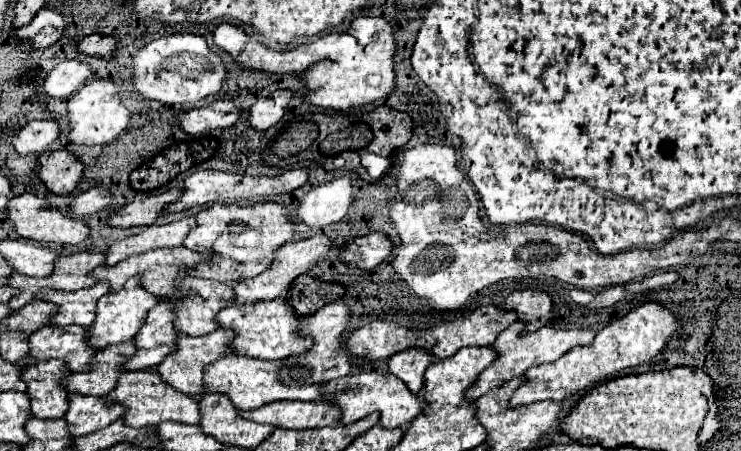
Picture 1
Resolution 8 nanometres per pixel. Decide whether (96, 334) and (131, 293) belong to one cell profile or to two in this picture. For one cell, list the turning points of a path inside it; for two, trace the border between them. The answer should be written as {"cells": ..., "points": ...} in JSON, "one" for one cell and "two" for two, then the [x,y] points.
{"cells":"one","points":[[113,309]]}

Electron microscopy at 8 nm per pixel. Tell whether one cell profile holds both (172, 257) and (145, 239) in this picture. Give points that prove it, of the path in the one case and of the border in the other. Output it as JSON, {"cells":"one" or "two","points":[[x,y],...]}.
{"cells":"two","points":[[105,265],[109,267],[115,266],[118,262],[130,258],[130,256],[143,254],[151,249],[182,245]]}

